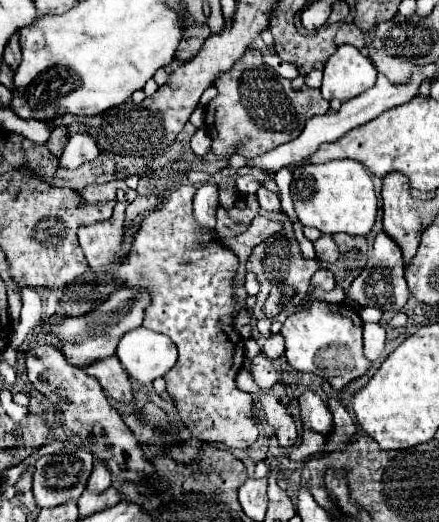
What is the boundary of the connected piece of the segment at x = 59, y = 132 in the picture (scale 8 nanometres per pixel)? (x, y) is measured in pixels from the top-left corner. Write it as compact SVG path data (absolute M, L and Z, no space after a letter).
M56 126L56 128L52 130L46 146L50 148L50 152L60 154L62 148L64 148L64 144L66 144L66 138L68 138L68 128L66 128L66 126Z

